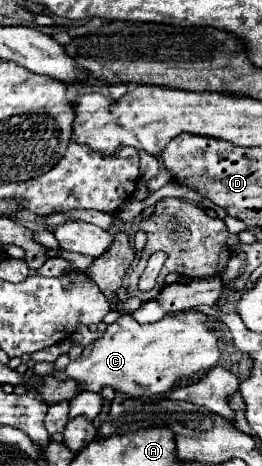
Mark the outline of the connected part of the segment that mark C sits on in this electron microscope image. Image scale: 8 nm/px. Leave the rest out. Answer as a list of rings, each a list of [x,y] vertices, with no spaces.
[[[179,312],[175,316],[165,316],[159,322],[153,324],[139,324],[133,320],[131,314],[121,314],[117,322],[107,326],[103,338],[97,342],[89,344],[83,354],[77,360],[71,360],[65,370],[53,370],[51,376],[57,380],[75,380],[79,392],[89,390],[89,392],[101,392],[105,386],[111,386],[115,392],[127,394],[127,396],[155,396],[155,394],[165,394],[169,392],[181,378],[187,378],[197,372],[207,372],[219,358],[219,348],[217,348],[217,336],[213,328],[207,324],[207,314],[201,312]]]

